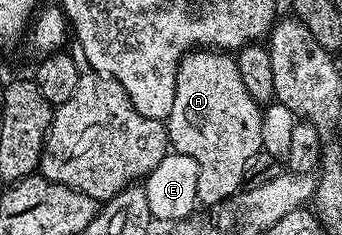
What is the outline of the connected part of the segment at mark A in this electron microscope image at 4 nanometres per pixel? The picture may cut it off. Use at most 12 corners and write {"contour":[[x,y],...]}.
{"contour":[[191,50],[164,123],[199,205],[238,195],[262,108],[229,51]]}

